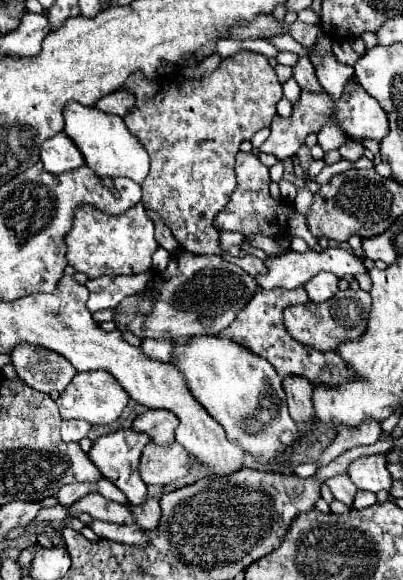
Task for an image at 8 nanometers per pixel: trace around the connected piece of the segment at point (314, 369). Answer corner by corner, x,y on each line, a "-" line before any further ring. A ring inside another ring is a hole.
303,286
293,288
293,290
257,288
253,300
237,314
233,324
229,328
225,328
219,336
241,340
245,346
249,346
249,350
253,350
255,354
267,358
273,364
273,368
281,374
281,378
285,374
301,374
303,378
309,378
309,382
325,382
329,386
349,382
353,372
337,356
337,352
319,352
319,350
313,350
311,346
303,346
297,340
289,338
289,334
287,334
287,330
283,326
281,308
287,308
287,306
293,306
293,304
305,304
305,302
309,302
309,298
307,298

